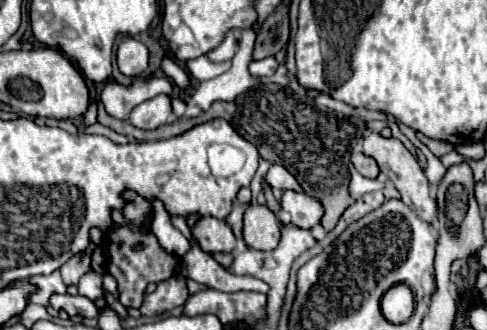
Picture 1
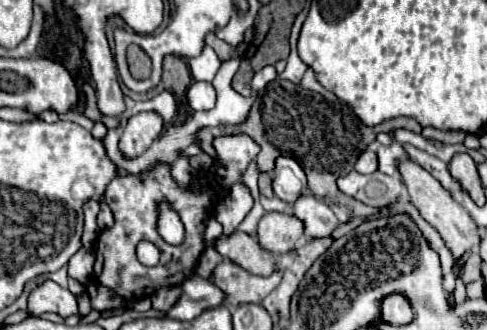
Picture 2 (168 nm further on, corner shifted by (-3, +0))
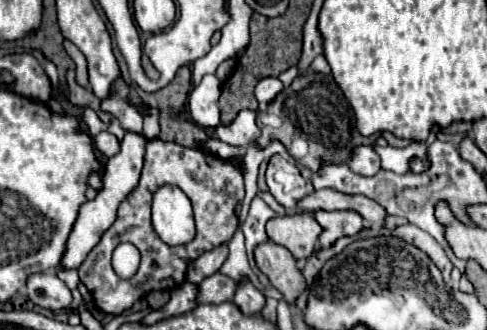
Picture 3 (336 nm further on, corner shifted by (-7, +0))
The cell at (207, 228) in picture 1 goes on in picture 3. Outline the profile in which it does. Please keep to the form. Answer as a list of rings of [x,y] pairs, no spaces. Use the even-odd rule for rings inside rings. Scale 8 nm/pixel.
[[[273,241],[261,243],[255,249],[255,261],[257,267],[269,277],[271,285],[285,295],[291,307],[295,307],[295,301],[305,291],[307,283],[297,269],[297,259],[289,253],[289,249]]]

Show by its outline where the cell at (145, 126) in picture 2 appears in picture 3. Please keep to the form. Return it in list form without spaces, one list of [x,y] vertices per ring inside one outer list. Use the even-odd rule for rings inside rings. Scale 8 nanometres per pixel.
[[[125,133],[125,139],[121,141],[121,151],[105,163],[105,169],[103,169],[103,175],[101,175],[101,181],[103,181],[101,191],[97,191],[97,197],[93,201],[83,203],[83,207],[79,209],[79,217],[77,217],[77,221],[75,221],[71,233],[69,233],[65,253],[63,253],[63,259],[61,259],[63,269],[77,269],[85,261],[89,251],[99,243],[101,235],[113,225],[113,221],[117,217],[117,207],[139,185],[139,175],[141,175],[143,155],[145,155],[145,143],[147,143],[147,139],[143,135]]]

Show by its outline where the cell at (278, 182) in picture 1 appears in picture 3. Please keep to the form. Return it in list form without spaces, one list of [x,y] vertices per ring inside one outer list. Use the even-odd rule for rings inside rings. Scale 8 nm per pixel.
[[[273,155],[269,159],[265,177],[267,177],[269,193],[285,209],[295,207],[299,199],[303,199],[305,195],[309,195],[313,191],[311,181],[301,175],[301,169],[297,167],[297,163],[289,161],[281,155]]]

